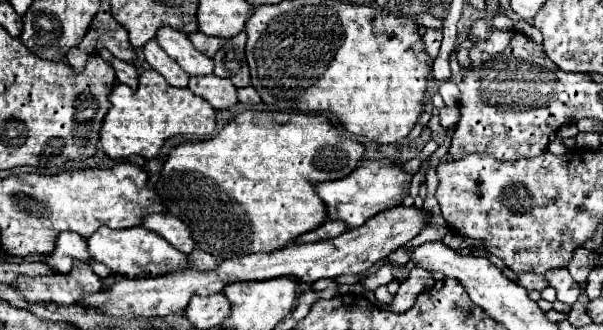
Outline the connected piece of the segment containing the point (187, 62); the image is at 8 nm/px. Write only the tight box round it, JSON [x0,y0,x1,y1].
[156,27,214,75]

